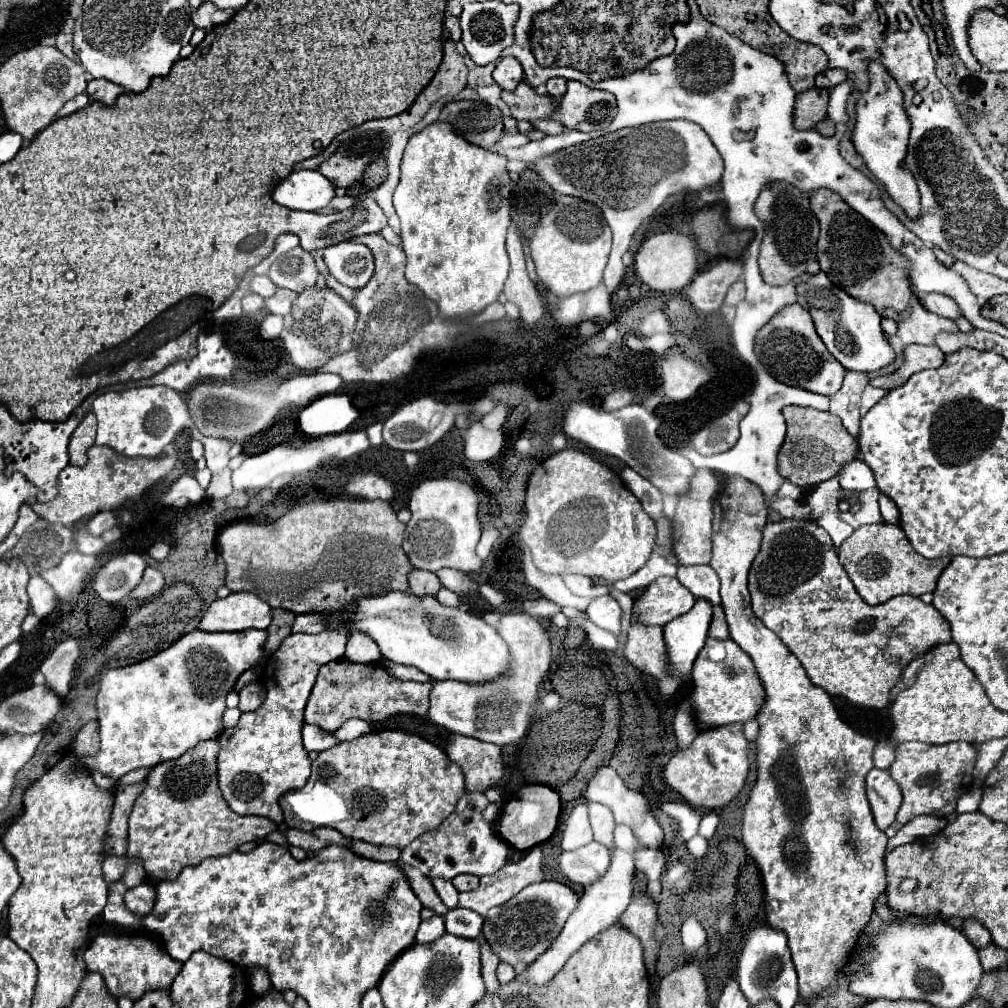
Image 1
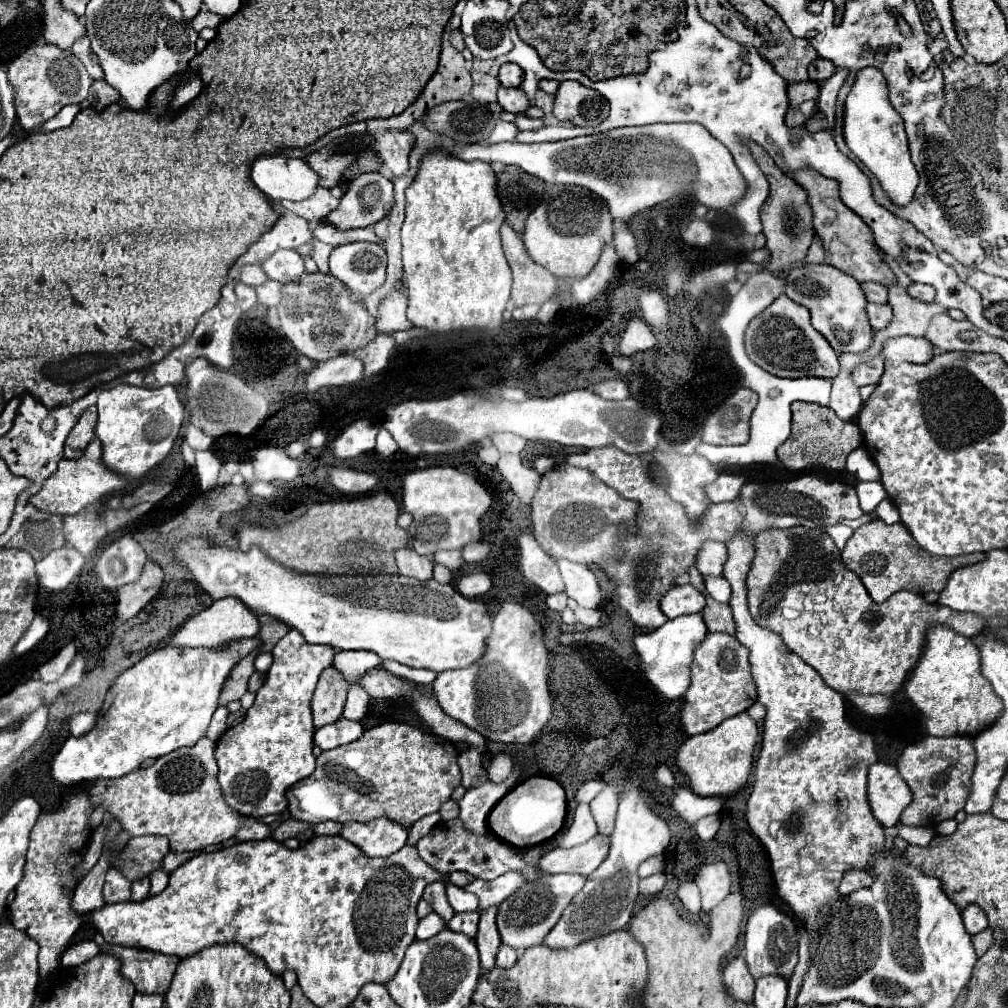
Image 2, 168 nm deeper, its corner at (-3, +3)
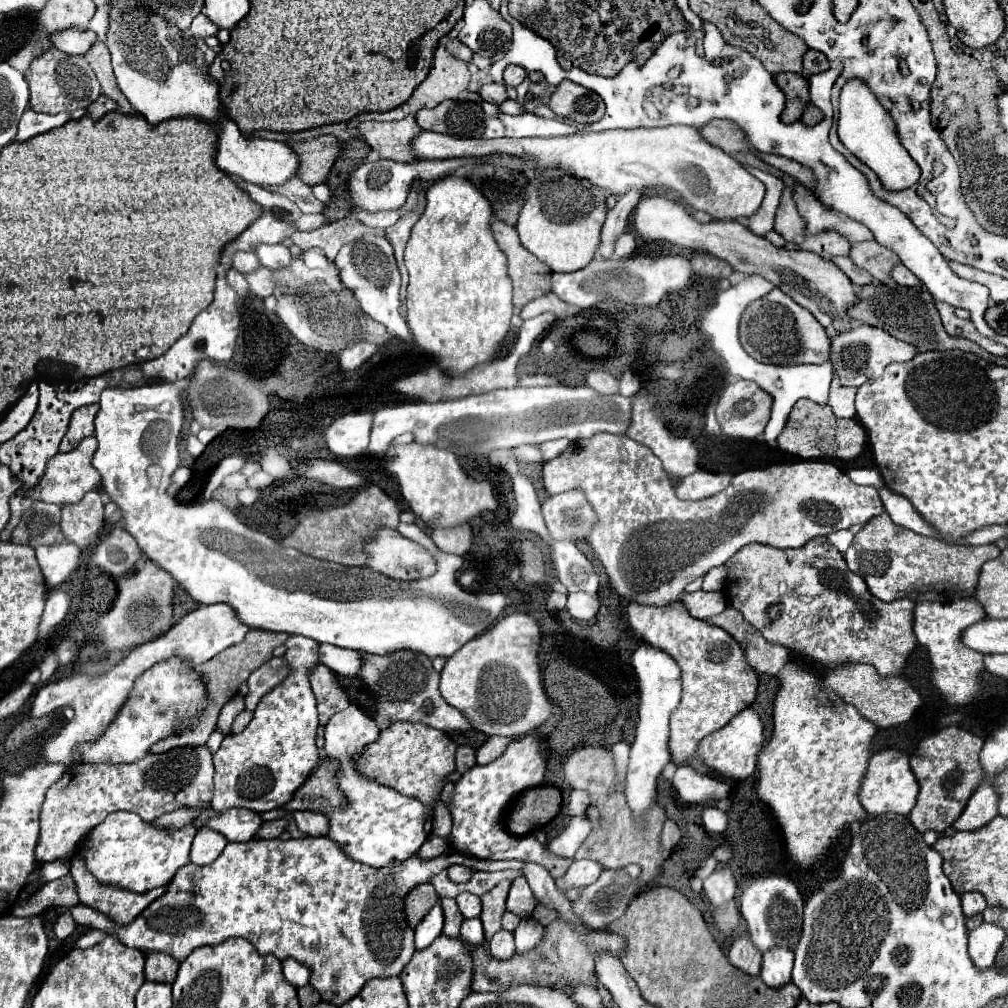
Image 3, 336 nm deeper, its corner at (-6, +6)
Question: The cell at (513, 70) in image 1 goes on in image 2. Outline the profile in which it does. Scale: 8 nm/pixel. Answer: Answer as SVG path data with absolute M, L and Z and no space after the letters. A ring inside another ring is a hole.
M505 63L499 69L499 81L503 87L519 87L523 81L523 69L515 63Z

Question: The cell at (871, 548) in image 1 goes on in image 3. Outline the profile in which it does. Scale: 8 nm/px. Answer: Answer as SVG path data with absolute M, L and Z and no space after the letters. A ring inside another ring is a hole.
M884 512L872 518L856 536L852 546L846 550L844 558L854 574L860 574L868 590L882 602L892 602L894 598L908 598L912 602L938 600L944 602L952 598L958 590L972 594L978 584L980 568L986 560L1000 554L996 544L984 546L952 546L936 538L920 536L912 530L896 526Z

